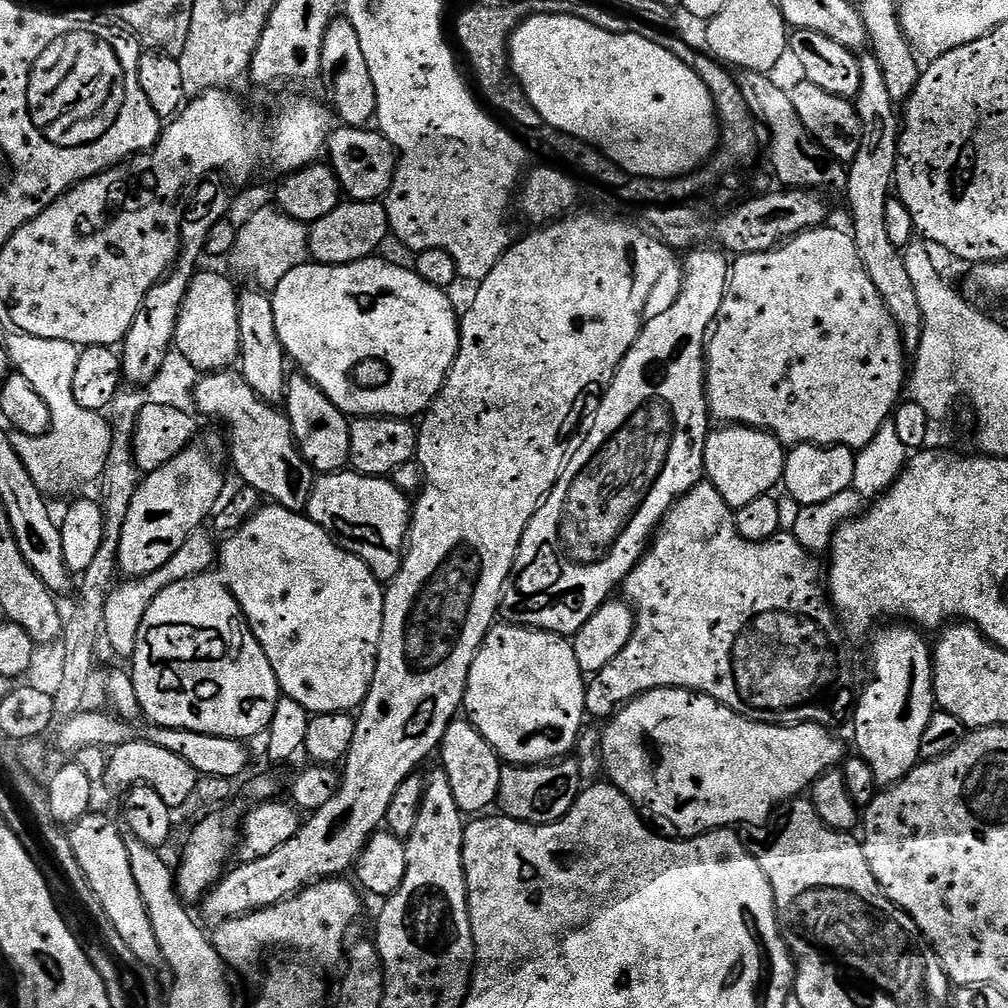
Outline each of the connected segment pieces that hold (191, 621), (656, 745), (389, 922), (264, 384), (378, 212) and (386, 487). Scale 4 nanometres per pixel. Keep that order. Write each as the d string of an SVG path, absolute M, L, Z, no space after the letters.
M212 570L199 572L198 575L186 578L182 582L174 582L170 586L166 586L166 590L162 590L162 594L158 594L158 598L154 598L150 610L146 610L146 618L140 627L136 650L130 658L132 681L140 699L141 709L146 713L146 716L148 712L147 719L151 723L160 724L163 728L185 728L191 732L226 736L248 742L251 741L251 736L256 736L259 732L261 735L270 726L270 722L274 718L274 710L282 698L282 689L274 666L268 657L268 652L264 648L261 637L254 631L253 625L244 611L243 603L238 599L237 593L233 589L233 593L228 589L229 581L223 575L220 575L221 577L215 576L214 573L215 571Z
M652 688L628 701L612 718L600 740L611 783L641 805L668 808L669 818L680 828L692 828L688 830L740 826L736 824L743 820L760 824L775 810L776 804L787 796L799 797L804 787L815 785L844 756L839 738L831 736L820 724L787 728L784 724L747 720L742 713L719 704L712 694L700 690Z
M436 770L431 777L427 777L424 786L424 802L418 810L418 822L414 822L414 830L406 837L408 850L408 869L398 886L398 890L383 901L384 909L380 912L380 925L377 926L377 936L374 943L380 951L382 962L398 962L400 954L404 952L404 908L420 906L420 898L426 898L426 890L418 890L422 886L440 886L452 896L452 906L468 905L468 875L464 869L464 829L466 827L466 813L454 798L454 790L450 784L450 778L442 770Z
M267 291L240 292L240 354L239 359L244 360L243 375L249 384L269 402L280 402L285 399L290 375L290 360L286 355L282 342L278 336L278 326L274 322L274 306L272 297Z
M374 200L341 202L326 218L311 225L308 250L317 264L353 264L367 260L380 248L384 239L389 239L388 210L383 203Z
M355 470L317 475L306 512L318 524L324 520L333 520L334 529L341 537L349 536L380 552L399 553L405 547L410 531L409 497L391 479L365 476L363 472Z

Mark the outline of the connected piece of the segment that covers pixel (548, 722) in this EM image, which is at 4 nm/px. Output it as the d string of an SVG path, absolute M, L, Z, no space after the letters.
M493 624L470 666L468 689L464 692L463 707L472 711L471 719L480 733L505 761L512 760L508 762L516 766L567 757L586 721L586 674L576 657L576 645L567 635L540 628Z

